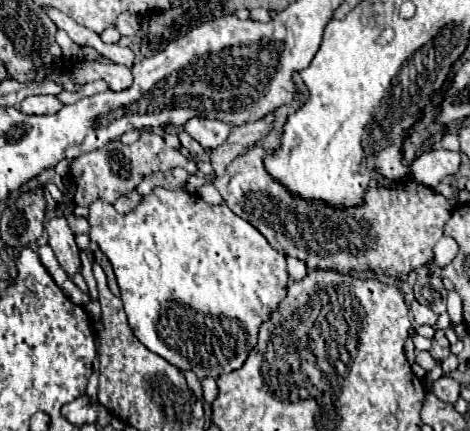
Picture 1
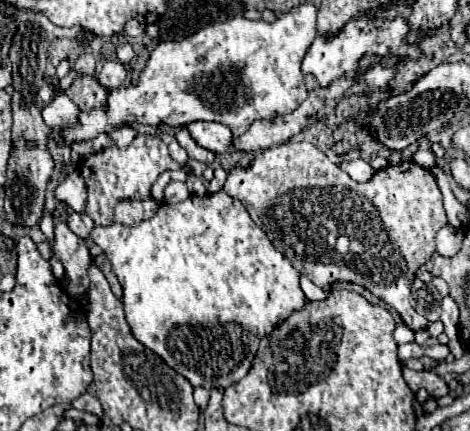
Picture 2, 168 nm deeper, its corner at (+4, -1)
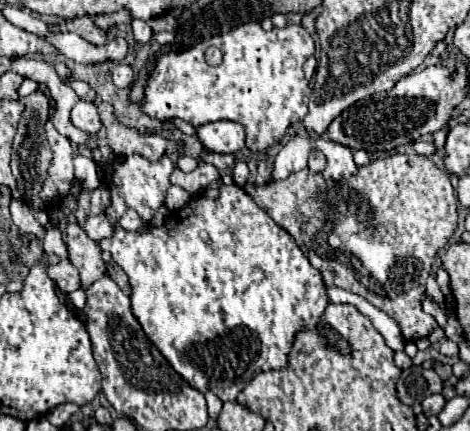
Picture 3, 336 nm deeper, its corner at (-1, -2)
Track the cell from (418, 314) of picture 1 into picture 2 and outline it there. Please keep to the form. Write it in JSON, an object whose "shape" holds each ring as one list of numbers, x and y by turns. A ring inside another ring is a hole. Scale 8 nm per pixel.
{"shape":[[289,141,261,151,255,157,253,167,235,167,233,171,229,171,223,189,235,199,241,199,241,203,245,203,247,211,251,213,251,219,259,227,265,227,265,231,269,231,269,239,273,239,273,245,285,257,289,257,295,267,299,267,301,263,305,269,307,261,315,263,319,287,325,287,327,283,333,285,339,281,357,283,371,291,375,297,379,297,383,303,391,305,411,331,419,331,429,325,429,321,411,307,409,293,417,269,425,265,435,253,437,231,447,225,443,197,431,169,425,169,415,161,403,161,379,169,365,183,357,183,333,161,329,161,327,155,315,145,305,141]]}

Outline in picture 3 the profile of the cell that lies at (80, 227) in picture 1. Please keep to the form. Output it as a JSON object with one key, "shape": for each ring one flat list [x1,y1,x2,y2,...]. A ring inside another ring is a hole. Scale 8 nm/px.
{"shape":[[98,214,98,216,86,216,84,224,82,224,82,230,96,242,100,242,102,238,108,238,112,236,114,228,110,226,108,218,104,214]]}

